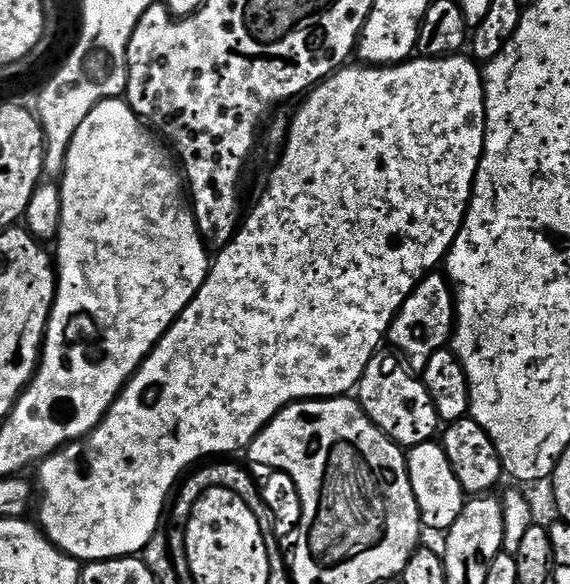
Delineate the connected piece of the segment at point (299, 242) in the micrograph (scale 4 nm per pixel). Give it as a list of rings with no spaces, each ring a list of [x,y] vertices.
[[[459,54],[457,56],[445,56],[442,60],[427,60],[425,58],[411,58],[402,64],[389,64],[387,66],[357,66],[358,68],[350,68],[351,66],[343,66],[334,73],[333,76],[323,80],[321,84],[315,84],[309,92],[305,93],[302,105],[295,110],[294,116],[289,117],[288,127],[284,137],[286,145],[282,148],[282,157],[278,160],[278,165],[270,172],[270,181],[266,184],[266,189],[262,192],[262,197],[254,204],[254,209],[241,221],[240,227],[234,233],[234,239],[221,249],[213,257],[210,272],[206,275],[204,286],[200,286],[200,290],[196,294],[196,298],[192,298],[192,302],[180,314],[180,318],[175,324],[164,334],[164,338],[160,338],[160,342],[152,349],[150,356],[139,366],[134,377],[126,383],[122,393],[114,400],[114,405],[108,410],[108,414],[98,423],[93,430],[88,433],[83,440],[73,440],[67,444],[65,448],[51,454],[49,458],[41,461],[37,465],[38,480],[36,479],[36,488],[40,493],[40,499],[36,504],[36,512],[38,508],[38,517],[36,523],[41,528],[44,535],[53,542],[64,554],[68,554],[72,559],[79,562],[93,562],[95,560],[115,560],[121,556],[138,556],[142,554],[145,547],[148,546],[154,536],[159,535],[160,528],[158,523],[162,520],[162,511],[167,511],[168,502],[166,504],[166,495],[170,491],[175,491],[176,485],[183,479],[185,468],[193,469],[205,456],[208,458],[222,458],[225,452],[238,452],[250,447],[250,444],[256,438],[256,434],[260,434],[260,430],[264,430],[264,426],[268,426],[272,422],[272,418],[276,418],[276,414],[280,414],[289,404],[295,404],[297,400],[330,400],[334,396],[345,396],[353,393],[357,389],[360,378],[364,374],[364,370],[368,366],[370,359],[379,351],[378,348],[384,344],[384,337],[389,333],[390,324],[394,320],[394,316],[400,310],[400,306],[412,294],[412,290],[418,285],[425,276],[431,275],[435,271],[434,268],[443,263],[446,259],[447,252],[450,251],[452,242],[456,238],[456,234],[460,230],[463,220],[466,219],[466,207],[470,205],[470,191],[474,189],[474,179],[476,178],[476,170],[478,163],[482,157],[484,150],[484,138],[486,137],[486,95],[482,89],[483,73],[480,71],[479,65],[475,63],[469,55]]]

